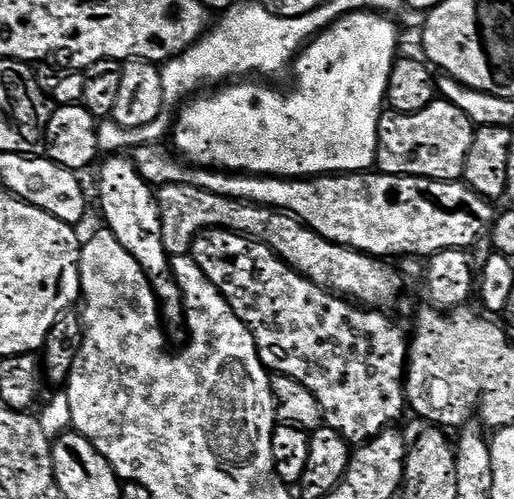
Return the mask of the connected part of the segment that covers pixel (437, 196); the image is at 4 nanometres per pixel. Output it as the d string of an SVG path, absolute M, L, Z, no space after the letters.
M156 145L135 148L134 162L137 171L147 183L188 183L191 187L218 193L218 197L230 197L254 205L269 207L295 215L314 233L326 237L343 247L352 247L363 255L375 255L377 259L391 260L391 255L404 257L427 257L446 249L472 249L480 238L492 230L498 214L489 200L483 199L467 183L447 183L437 179L423 179L413 175L385 175L383 173L349 173L347 175L317 175L306 179L279 179L276 175L245 175L234 171L221 171L195 165L185 165L171 150L159 151Z

